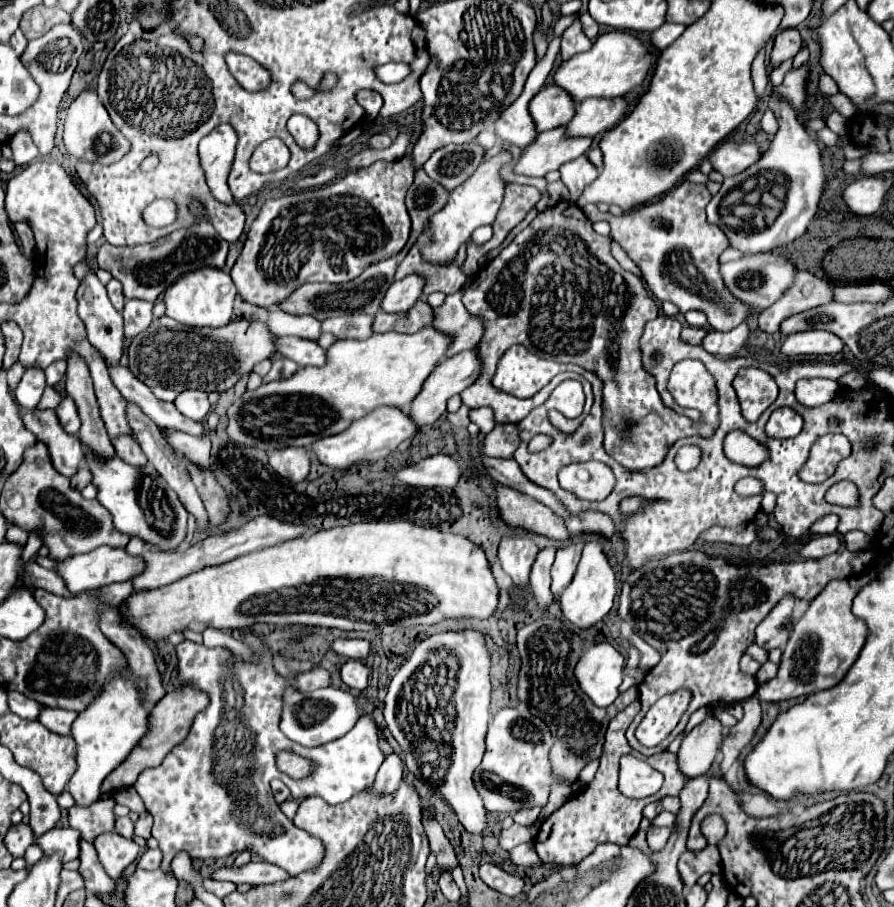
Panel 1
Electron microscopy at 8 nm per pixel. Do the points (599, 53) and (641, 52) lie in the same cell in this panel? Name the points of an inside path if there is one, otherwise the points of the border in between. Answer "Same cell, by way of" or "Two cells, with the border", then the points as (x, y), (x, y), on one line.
Same cell, by way of (613, 50)

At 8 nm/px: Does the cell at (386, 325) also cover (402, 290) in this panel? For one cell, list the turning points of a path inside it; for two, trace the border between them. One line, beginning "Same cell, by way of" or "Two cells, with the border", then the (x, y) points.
Two cells, with the border (381, 311), (388, 314), (404, 313), (405, 311), (410, 311), (415, 306), (415, 303), (418, 300), (423, 299)

